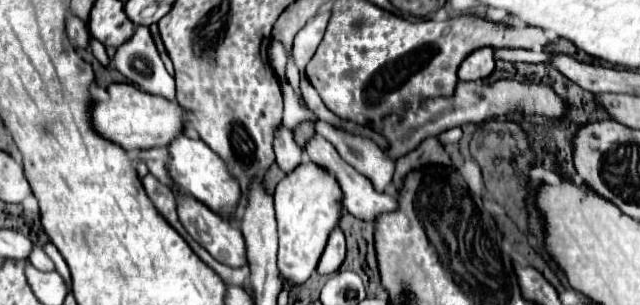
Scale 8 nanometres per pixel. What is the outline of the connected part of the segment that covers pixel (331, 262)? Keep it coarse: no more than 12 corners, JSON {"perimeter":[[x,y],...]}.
{"perimeter":[[337,227],[321,255],[317,273],[339,271],[345,237]]}

